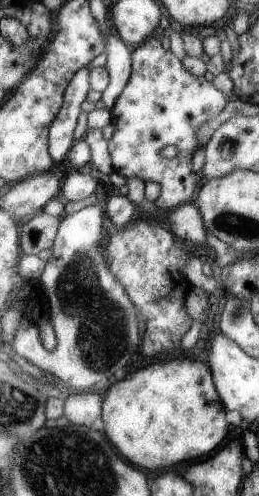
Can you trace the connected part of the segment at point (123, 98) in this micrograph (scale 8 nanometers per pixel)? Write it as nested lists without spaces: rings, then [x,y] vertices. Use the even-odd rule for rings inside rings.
[[[159,38],[137,46],[132,52],[129,82],[110,109],[110,123],[115,128],[108,143],[113,171],[125,179],[137,177],[143,182],[159,183],[162,196],[153,203],[153,209],[169,211],[179,203],[187,203],[197,179],[191,173],[191,157],[198,147],[195,131],[218,115],[225,105],[228,105],[226,96],[203,76],[193,77],[186,71],[181,60],[161,47]],[[166,146],[178,148],[174,159],[161,156]]]

